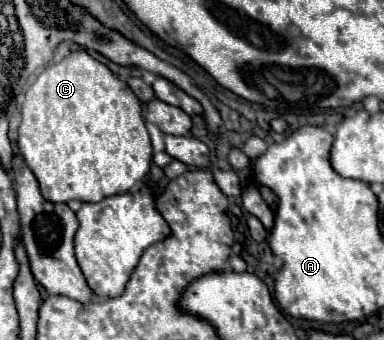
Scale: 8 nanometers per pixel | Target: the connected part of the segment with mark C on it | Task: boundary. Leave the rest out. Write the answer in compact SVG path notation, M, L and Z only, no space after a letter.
M73 51L63 61L41 67L25 91L25 101L21 105L21 125L19 125L19 151L35 173L41 193L51 203L67 203L71 199L79 201L101 201L103 197L115 193L127 193L137 181L141 181L153 159L151 139L141 115L141 103L123 83L117 79L107 65L93 59L87 51Z

